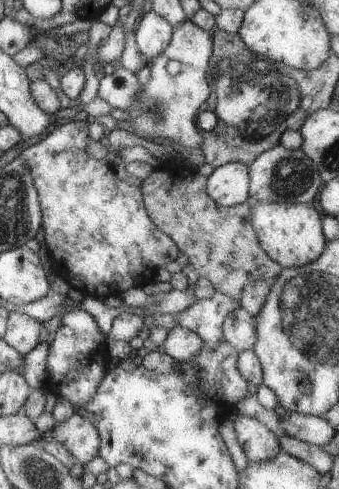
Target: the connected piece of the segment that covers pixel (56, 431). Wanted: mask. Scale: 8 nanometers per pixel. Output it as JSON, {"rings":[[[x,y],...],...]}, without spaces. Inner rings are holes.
{"rings":[[[76,413],[65,422],[57,422],[53,428],[53,437],[57,438],[82,465],[99,455],[99,430],[81,414]]]}

